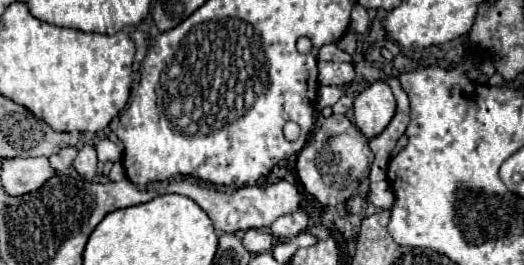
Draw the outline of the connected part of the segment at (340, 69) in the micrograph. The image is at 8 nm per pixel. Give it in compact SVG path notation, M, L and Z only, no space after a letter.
M319 62L319 84L321 86L347 86L355 80L353 64Z

